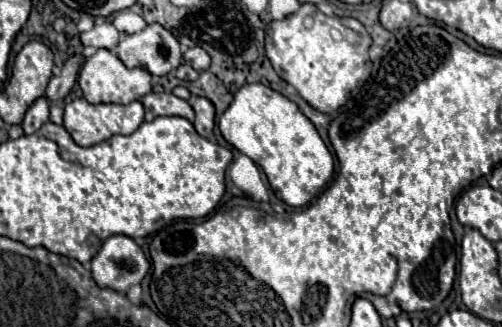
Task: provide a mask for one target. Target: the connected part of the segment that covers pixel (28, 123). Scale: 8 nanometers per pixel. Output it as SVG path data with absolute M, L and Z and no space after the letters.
M40 97L40 99L36 99L36 101L28 107L28 111L26 111L24 119L22 119L22 129L24 129L26 135L32 135L32 133L36 133L46 121L48 121L48 99L46 99L46 97Z

